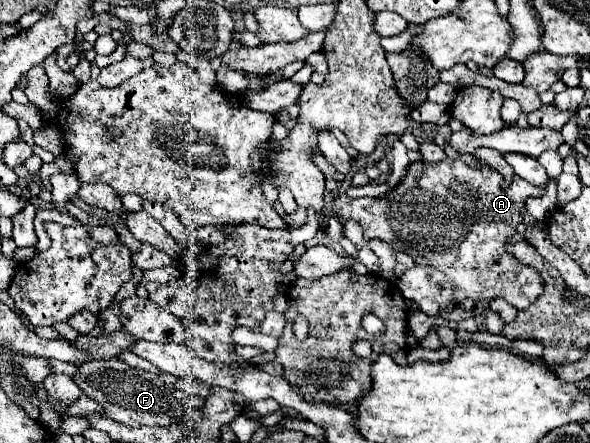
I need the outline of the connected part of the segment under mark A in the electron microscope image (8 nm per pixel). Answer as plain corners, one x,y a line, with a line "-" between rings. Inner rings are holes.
460,154
458,158
446,158
438,164
432,162
412,162
404,180
394,186
382,198
356,198
350,200
346,194
338,194
334,198
334,214
344,224
348,220
358,222
364,228
364,240
384,240
394,250
408,254
416,266
432,266
444,272
448,278
454,280
454,298
460,304
466,298
476,302
504,298
516,308
528,308
542,292
544,282
540,274
516,258
512,258
504,250
504,242
508,236
516,234
516,226
524,220
524,200
528,196
542,196
542,186
532,186
522,178
514,178
506,182
502,174
488,166
480,166
480,162
472,154

